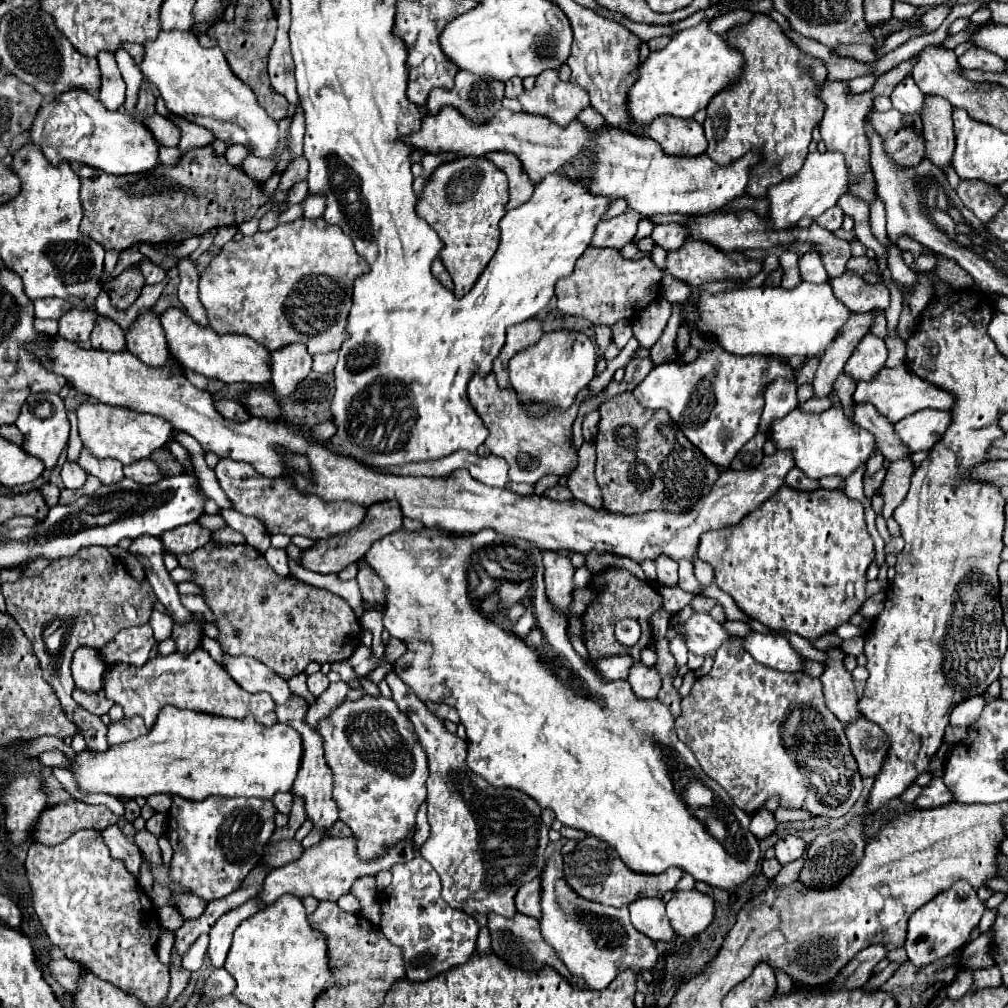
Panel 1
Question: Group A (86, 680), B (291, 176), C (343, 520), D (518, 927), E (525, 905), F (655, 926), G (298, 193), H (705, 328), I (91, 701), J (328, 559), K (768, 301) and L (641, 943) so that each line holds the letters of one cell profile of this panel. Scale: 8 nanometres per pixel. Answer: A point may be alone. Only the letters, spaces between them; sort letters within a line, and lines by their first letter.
A
B
C
D
E
F
G
H K
I
J
L

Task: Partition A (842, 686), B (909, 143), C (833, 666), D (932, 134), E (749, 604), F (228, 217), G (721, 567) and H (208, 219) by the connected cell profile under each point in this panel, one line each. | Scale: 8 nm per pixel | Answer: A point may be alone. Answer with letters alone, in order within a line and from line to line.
A C
B
D
E G
F H

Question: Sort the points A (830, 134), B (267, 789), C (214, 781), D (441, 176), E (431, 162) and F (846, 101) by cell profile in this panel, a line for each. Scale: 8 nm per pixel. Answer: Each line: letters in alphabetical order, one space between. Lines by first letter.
A F
B C
D
E

